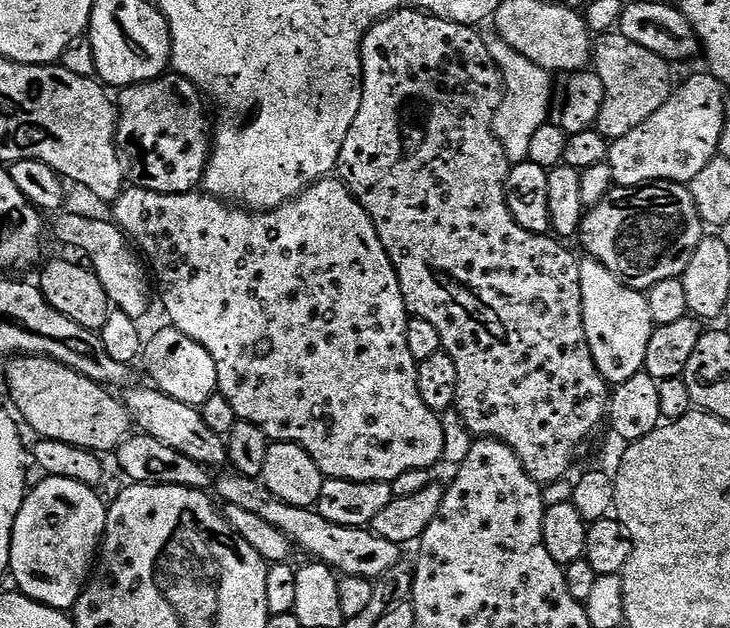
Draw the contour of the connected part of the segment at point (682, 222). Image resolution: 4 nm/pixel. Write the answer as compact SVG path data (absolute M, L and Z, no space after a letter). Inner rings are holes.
M661 180L655 184L641 184L639 188L613 187L605 200L598 202L598 206L587 209L587 211L583 213L578 240L584 243L584 248L588 251L585 253L587 253L591 259L602 262L602 266L606 266L606 270L610 270L610 274L617 276L626 286L637 290L647 290L655 286L658 282L666 282L666 278L674 278L675 276L683 277L686 266L690 266L690 258L694 258L694 250L698 250L698 242L703 240L705 235L706 225L700 220L698 206L694 206L691 187L689 187L688 184L675 184L672 180Z

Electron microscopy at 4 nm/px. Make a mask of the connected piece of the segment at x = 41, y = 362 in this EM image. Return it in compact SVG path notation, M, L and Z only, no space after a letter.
M14 356L7 364L4 376L8 379L8 392L12 395L11 407L25 425L28 423L37 432L37 437L70 442L70 446L97 454L115 453L128 439L133 422L124 408L123 399L116 397L115 400L112 397L115 395L105 385L45 356Z

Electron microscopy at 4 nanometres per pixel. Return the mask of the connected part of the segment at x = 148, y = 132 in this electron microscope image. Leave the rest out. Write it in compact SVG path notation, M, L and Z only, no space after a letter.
M165 74L159 80L150 80L146 84L132 84L119 96L116 147L126 165L127 179L137 188L163 196L193 191L203 181L204 167L208 164L214 139L209 113L208 116L204 113L206 100L200 89L185 76Z

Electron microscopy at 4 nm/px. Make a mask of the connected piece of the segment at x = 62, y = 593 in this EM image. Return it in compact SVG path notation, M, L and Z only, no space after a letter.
M53 476L41 481L25 495L22 510L18 510L8 567L25 596L51 608L72 610L97 559L108 510L95 487Z

